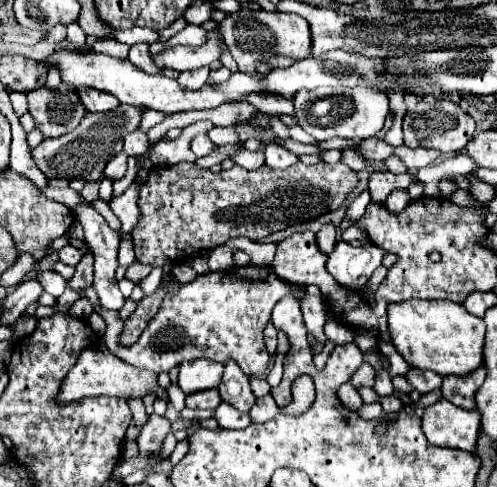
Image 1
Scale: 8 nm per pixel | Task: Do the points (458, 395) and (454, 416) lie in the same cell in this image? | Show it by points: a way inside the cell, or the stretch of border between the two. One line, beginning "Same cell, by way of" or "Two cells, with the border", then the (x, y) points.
Two cells, with the border (442, 398), (448, 399), (451, 403), (453, 403), (453, 405), (456, 405), (457, 407), (462, 407), (463, 409), (468, 409), (469, 411), (478, 410)

